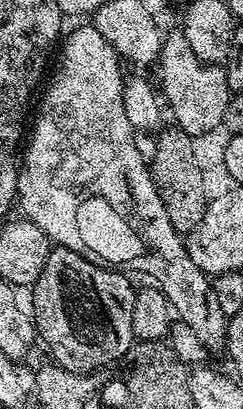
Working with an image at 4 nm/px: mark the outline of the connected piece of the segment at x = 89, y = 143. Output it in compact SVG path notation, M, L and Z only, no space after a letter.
M85 24L78 30L73 30L64 35L63 41L59 46L59 54L61 50L61 63L57 66L57 71L48 79L47 85L44 87L43 93L40 95L41 107L37 110L37 119L32 119L31 129L27 134L27 145L23 150L23 161L19 166L17 176L17 196L16 201L19 203L20 213L24 217L29 218L35 224L39 224L39 228L43 228L43 232L48 236L50 243L66 246L71 248L71 252L79 252L83 257L89 258L102 266L110 268L120 268L122 271L138 270L141 274L150 274L152 281L165 294L165 299L169 301L172 313L179 317L180 325L191 328L191 332L195 332L195 336L199 336L199 344L205 346L206 351L213 350L224 351L227 346L227 317L220 307L214 287L211 285L210 275L204 274L199 268L199 264L195 264L195 260L191 260L191 256L187 252L182 235L177 233L176 228L171 224L171 219L167 216L167 208L163 204L163 200L159 196L159 192L153 183L153 175L151 173L150 163L141 155L141 150L137 147L138 135L135 133L130 120L127 120L126 109L123 104L123 84L121 83L121 74L123 71L123 62L118 54L113 50L113 46L103 36L99 36L99 32L91 24Z

